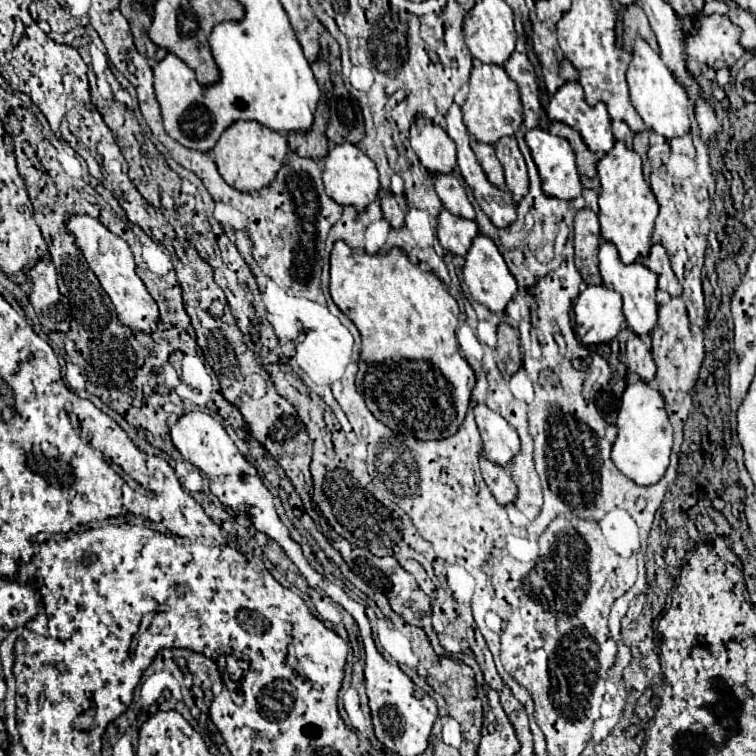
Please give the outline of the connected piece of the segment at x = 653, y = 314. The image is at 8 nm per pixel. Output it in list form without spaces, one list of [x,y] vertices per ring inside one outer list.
[[[602,242],[600,246],[600,274],[604,280],[604,286],[610,290],[616,290],[622,300],[624,300],[624,318],[630,326],[630,330],[640,336],[646,338],[652,334],[652,330],[658,324],[658,304],[656,304],[656,274],[650,272],[646,266],[642,266],[640,262],[634,264],[622,264],[620,256],[616,252],[616,248],[610,242]]]

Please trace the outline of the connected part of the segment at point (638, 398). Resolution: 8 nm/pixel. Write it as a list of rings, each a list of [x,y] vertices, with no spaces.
[[[642,380],[630,384],[622,396],[616,428],[618,428],[618,438],[612,446],[614,466],[624,476],[632,478],[632,482],[636,482],[638,486],[656,484],[664,476],[672,452],[672,426],[668,422],[664,410],[664,398],[660,396],[660,392]]]

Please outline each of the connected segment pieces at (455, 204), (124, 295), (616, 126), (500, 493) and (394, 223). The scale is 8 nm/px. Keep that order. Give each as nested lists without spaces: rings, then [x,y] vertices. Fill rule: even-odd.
[[[434,174],[434,188],[448,212],[474,220],[474,208],[460,178],[456,178],[454,174]]]
[[[70,214],[66,218],[66,230],[68,230],[68,234],[74,236],[76,248],[84,254],[90,270],[96,274],[104,292],[110,296],[110,300],[116,308],[118,320],[132,330],[152,332],[156,328],[156,320],[158,320],[158,306],[152,300],[152,296],[148,294],[144,282],[136,274],[136,264],[134,264],[130,246],[120,236],[112,234],[102,222],[98,222],[96,218],[92,218],[88,214]]]
[[[614,122],[614,124],[612,124],[612,132],[614,132],[614,138],[616,138],[616,140],[620,140],[620,142],[624,142],[628,148],[632,148],[632,138],[634,138],[634,134],[632,134],[632,130],[628,128],[626,122]]]
[[[484,456],[480,458],[480,468],[482,468],[482,476],[484,476],[486,486],[490,488],[492,496],[496,498],[498,504],[506,506],[506,504],[510,504],[510,502],[516,500],[518,490],[516,490],[516,484],[512,482],[512,478],[510,478],[510,474],[508,474],[506,468],[500,468],[500,466],[492,464]]]
[[[388,194],[380,200],[380,206],[382,206],[382,212],[384,212],[384,218],[390,222],[392,228],[402,228],[404,226],[404,218],[406,218],[406,198],[404,196],[394,196],[394,194]]]

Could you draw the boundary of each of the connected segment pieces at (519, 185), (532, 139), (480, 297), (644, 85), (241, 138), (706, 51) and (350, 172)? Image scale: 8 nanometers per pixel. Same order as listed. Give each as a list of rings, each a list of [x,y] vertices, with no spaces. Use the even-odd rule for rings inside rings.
[[[504,136],[496,142],[496,158],[506,172],[506,188],[520,200],[528,192],[528,172],[514,136]]]
[[[528,130],[526,144],[538,166],[544,194],[552,198],[572,200],[582,194],[582,182],[576,170],[576,158],[570,144],[552,136],[548,130]]]
[[[478,234],[466,254],[466,264],[462,268],[462,278],[472,294],[472,298],[476,302],[480,302],[482,306],[490,308],[492,312],[502,312],[506,308],[506,304],[510,302],[510,298],[516,294],[516,280],[514,276],[510,274],[502,254],[498,252],[496,244],[484,236],[484,234]]]
[[[636,40],[634,58],[626,72],[626,82],[630,90],[630,102],[644,120],[648,130],[654,130],[656,134],[664,136],[666,140],[680,138],[690,132],[690,118],[688,118],[688,96],[684,88],[674,80],[668,66],[662,62],[662,58],[644,42]]]
[[[238,120],[230,128],[224,130],[224,134],[220,136],[212,154],[214,154],[214,162],[216,162],[218,172],[224,178],[224,182],[240,192],[252,194],[252,192],[260,192],[262,188],[272,184],[272,178],[276,178],[276,174],[284,162],[284,156],[288,154],[288,142],[286,142],[286,136],[282,136],[280,132],[274,132],[258,122]]]
[[[712,14],[702,18],[698,32],[694,36],[686,34],[686,56],[694,76],[702,72],[704,64],[714,70],[732,68],[744,54],[744,48],[738,44],[738,36],[740,28],[726,16]]]
[[[350,142],[338,144],[328,152],[326,164],[324,164],[324,186],[326,186],[326,194],[334,202],[342,206],[354,206],[358,212],[366,210],[378,198],[378,190],[380,190],[374,162]]]

